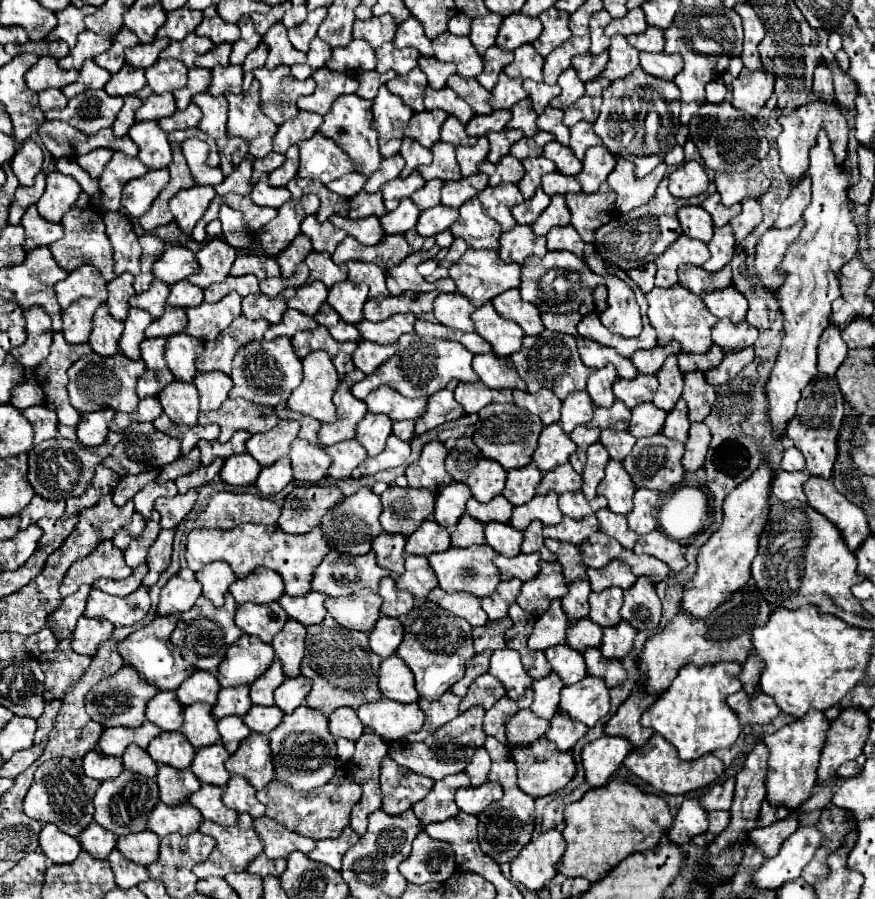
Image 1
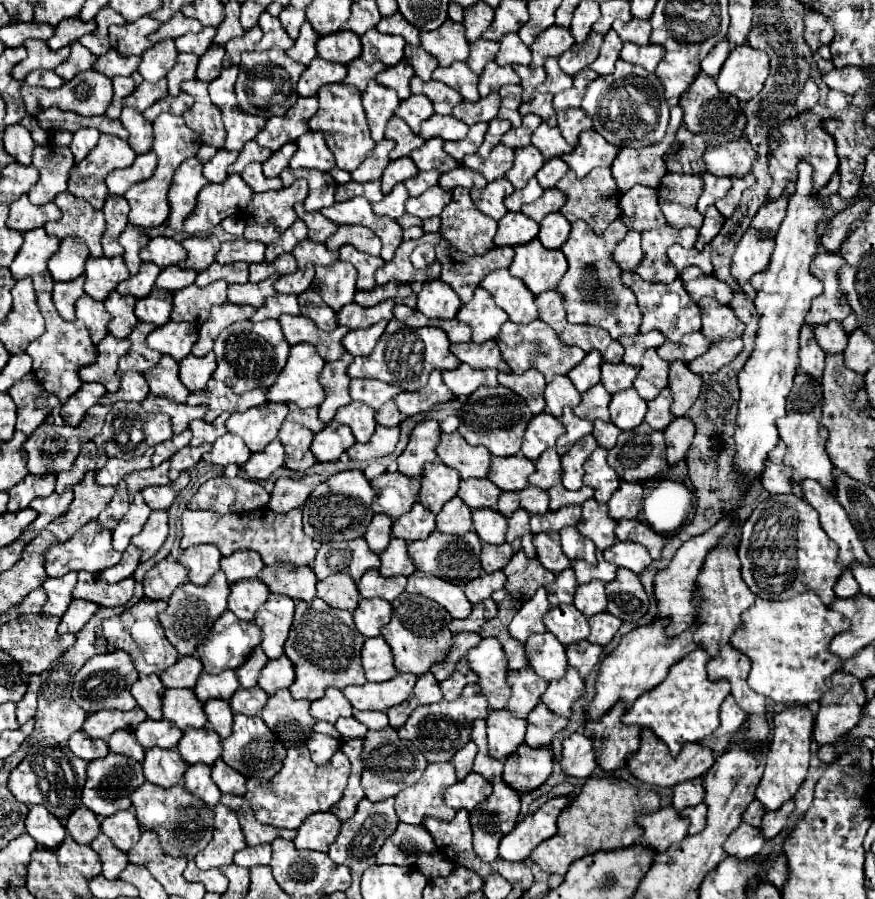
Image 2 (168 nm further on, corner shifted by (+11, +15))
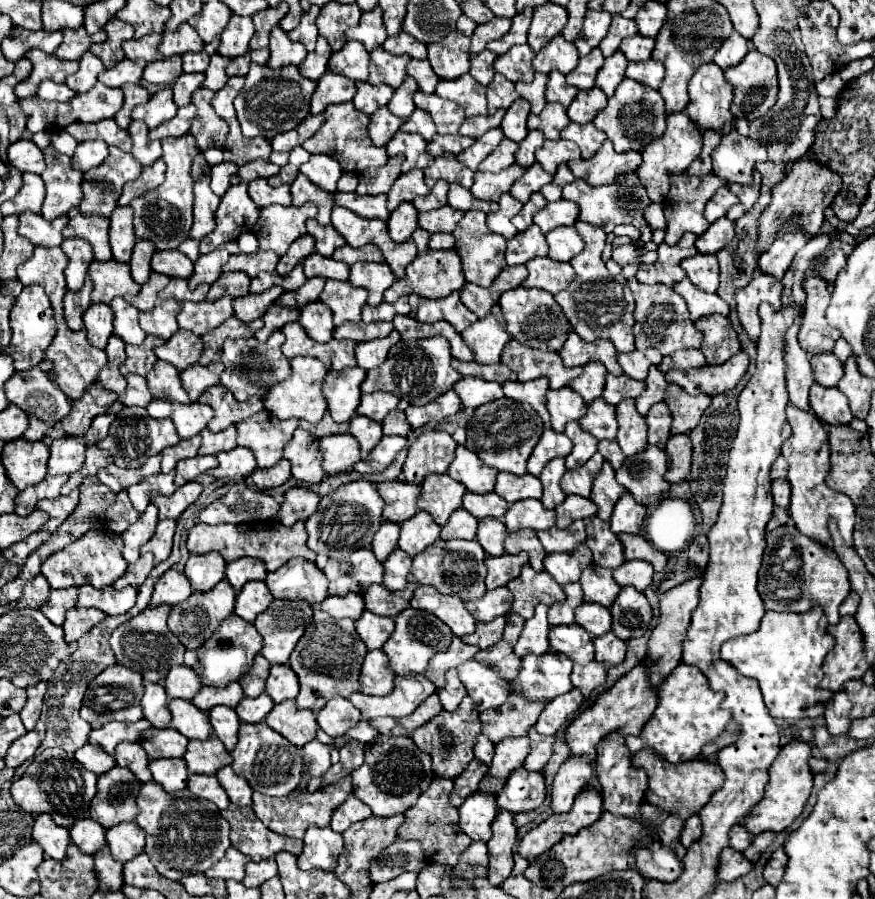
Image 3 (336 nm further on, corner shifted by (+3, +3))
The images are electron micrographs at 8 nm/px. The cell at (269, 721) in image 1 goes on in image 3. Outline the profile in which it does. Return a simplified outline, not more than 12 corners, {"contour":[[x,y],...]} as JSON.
{"contour":[[263,692],[257,698],[245,696],[235,712],[241,722],[263,722],[273,702]]}

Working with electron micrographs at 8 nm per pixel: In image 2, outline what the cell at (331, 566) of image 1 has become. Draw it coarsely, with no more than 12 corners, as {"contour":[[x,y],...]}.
{"contour":[[363,538],[321,544],[317,580],[343,572],[357,582],[381,566]]}

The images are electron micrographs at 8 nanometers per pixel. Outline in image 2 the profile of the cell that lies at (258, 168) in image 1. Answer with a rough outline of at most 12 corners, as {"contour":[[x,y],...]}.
{"contour":[[255,140],[243,146],[239,158],[227,168],[229,174],[241,174],[251,162],[265,162],[271,150]]}

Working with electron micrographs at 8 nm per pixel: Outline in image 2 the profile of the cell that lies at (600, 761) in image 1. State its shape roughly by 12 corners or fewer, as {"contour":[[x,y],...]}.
{"contour":[[573,732],[563,742],[563,770],[589,778],[597,768],[593,738]]}

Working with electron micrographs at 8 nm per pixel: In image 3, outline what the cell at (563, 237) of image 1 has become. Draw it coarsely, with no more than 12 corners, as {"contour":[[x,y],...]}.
{"contour":[[573,226],[547,232],[549,258],[569,262],[583,250]]}

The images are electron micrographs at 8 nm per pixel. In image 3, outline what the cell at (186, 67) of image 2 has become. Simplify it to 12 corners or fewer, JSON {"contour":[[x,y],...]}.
{"contour":[[181,74],[173,84],[175,104],[187,106],[203,74]]}

